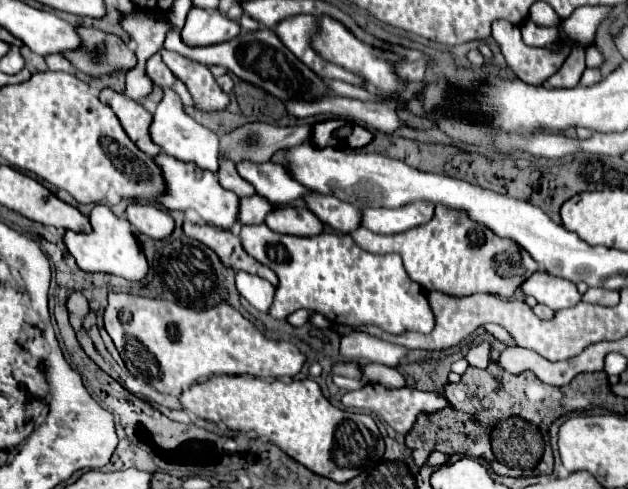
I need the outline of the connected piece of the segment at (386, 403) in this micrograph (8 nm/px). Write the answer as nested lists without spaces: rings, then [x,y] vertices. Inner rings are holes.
[[[367,384],[355,392],[347,392],[343,396],[343,404],[345,406],[351,406],[351,408],[361,408],[361,410],[369,410],[377,416],[381,416],[389,426],[393,426],[397,432],[401,434],[407,434],[417,418],[417,414],[421,412],[437,412],[441,408],[447,406],[447,400],[437,396],[435,392],[419,392],[419,390],[413,390],[413,388],[385,388],[385,386],[379,386],[379,384]]]

